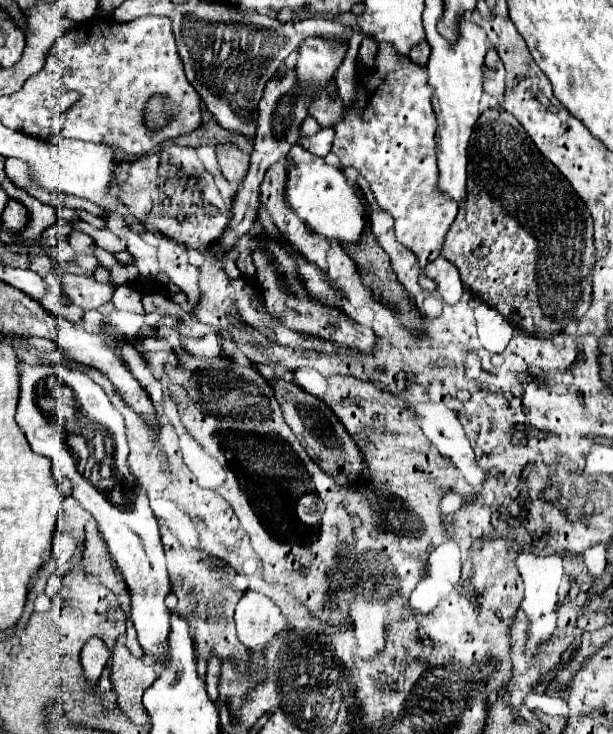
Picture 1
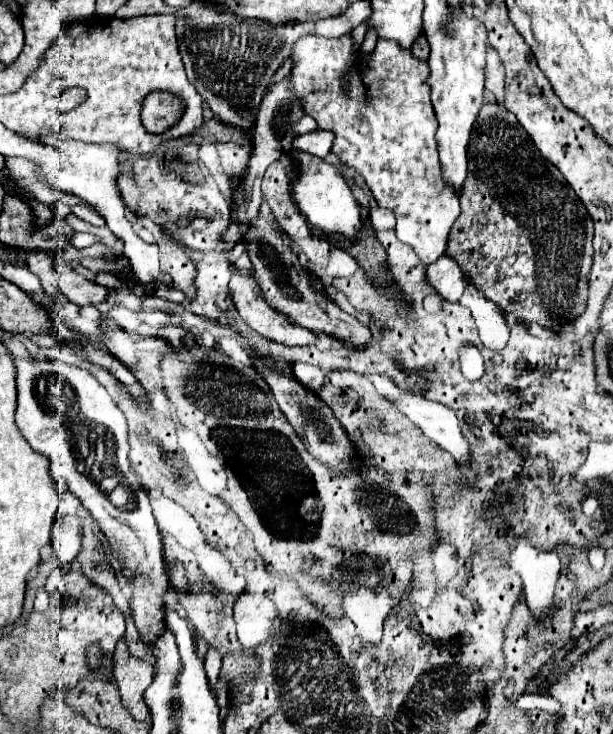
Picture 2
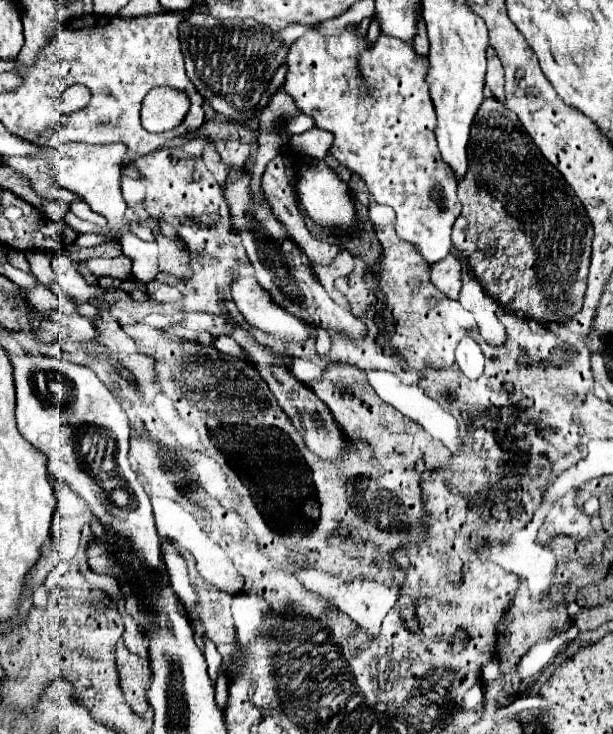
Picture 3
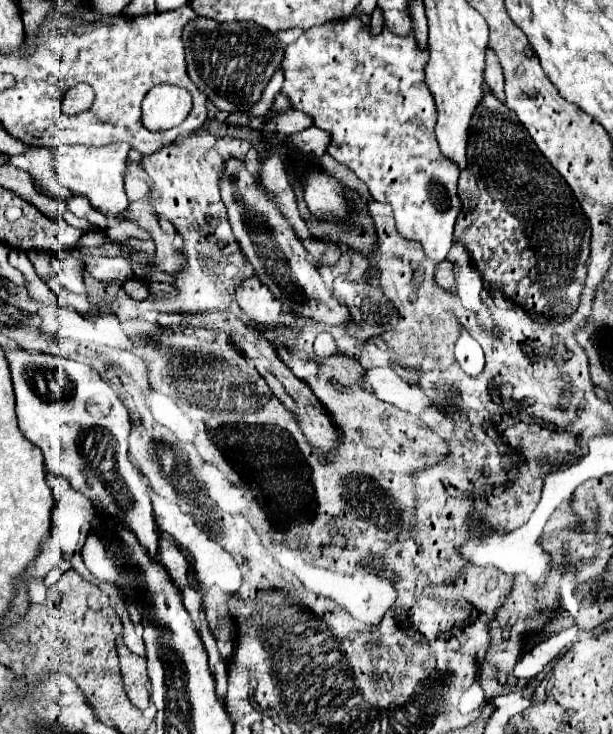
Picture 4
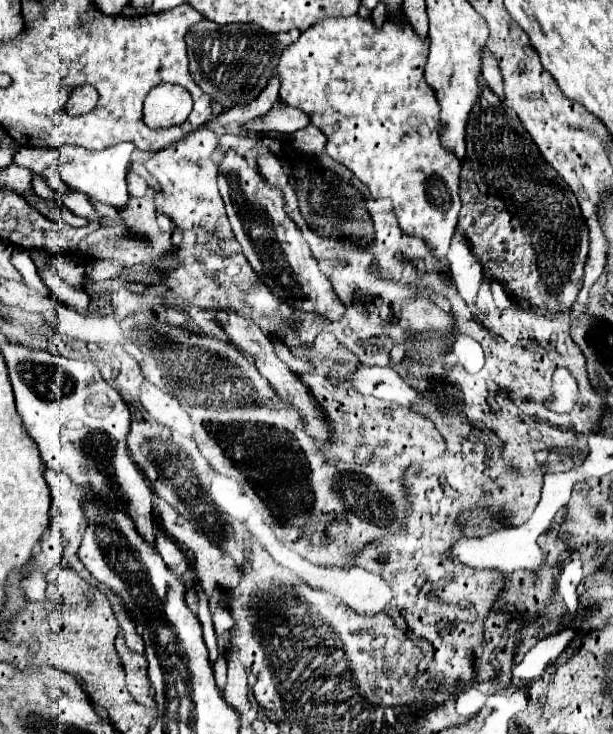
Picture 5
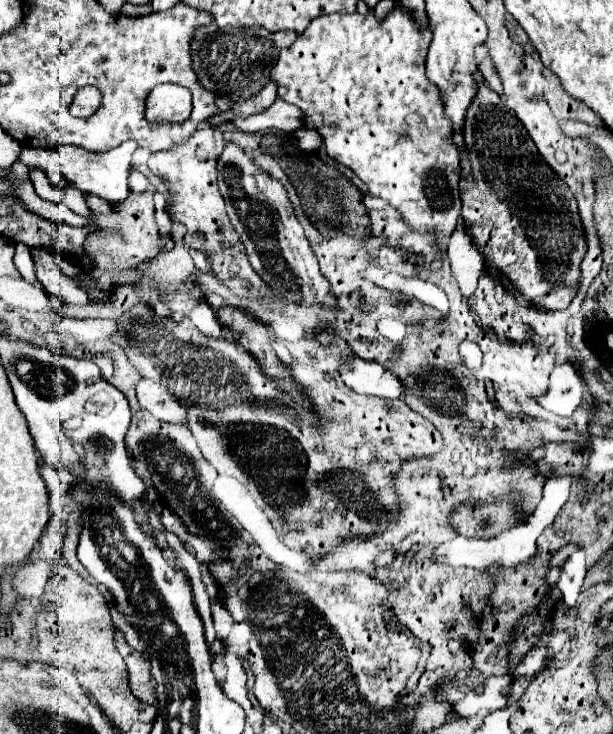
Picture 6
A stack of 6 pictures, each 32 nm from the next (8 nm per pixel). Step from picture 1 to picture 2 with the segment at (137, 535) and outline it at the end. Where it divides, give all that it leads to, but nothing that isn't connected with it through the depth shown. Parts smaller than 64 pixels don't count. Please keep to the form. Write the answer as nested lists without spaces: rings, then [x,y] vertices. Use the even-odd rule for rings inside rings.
[[[16,358],[16,372],[16,424],[32,450],[50,460],[50,474],[54,480],[66,480],[70,492],[100,524],[108,540],[110,554],[118,560],[118,566],[132,588],[132,618],[140,632],[140,640],[148,650],[154,650],[164,628],[168,628],[164,620],[164,594],[170,588],[170,580],[166,572],[162,536],[148,504],[148,496],[138,478],[114,460],[128,458],[126,418],[116,408],[104,386],[100,386],[84,368],[52,360],[28,362]],[[118,484],[128,484],[130,488],[130,502],[122,508],[110,502],[110,490]]]

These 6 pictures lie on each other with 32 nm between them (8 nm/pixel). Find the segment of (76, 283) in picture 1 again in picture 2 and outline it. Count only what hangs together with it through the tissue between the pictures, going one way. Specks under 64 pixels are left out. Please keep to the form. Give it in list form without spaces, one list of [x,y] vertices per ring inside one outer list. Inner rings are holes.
[[[56,260],[56,274],[60,292],[66,294],[68,300],[78,306],[98,306],[112,292],[110,288],[76,274],[64,260]]]

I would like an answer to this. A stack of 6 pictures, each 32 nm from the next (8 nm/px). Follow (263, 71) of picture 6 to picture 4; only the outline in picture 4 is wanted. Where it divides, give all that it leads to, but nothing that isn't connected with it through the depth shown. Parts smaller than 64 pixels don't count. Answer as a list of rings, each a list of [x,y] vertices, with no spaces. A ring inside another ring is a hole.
[[[196,16],[184,26],[182,34],[188,76],[220,112],[248,112],[260,100],[272,74],[280,68],[284,50],[302,32],[302,28],[288,28],[274,34],[254,22],[224,22],[220,38],[220,24],[216,20]]]

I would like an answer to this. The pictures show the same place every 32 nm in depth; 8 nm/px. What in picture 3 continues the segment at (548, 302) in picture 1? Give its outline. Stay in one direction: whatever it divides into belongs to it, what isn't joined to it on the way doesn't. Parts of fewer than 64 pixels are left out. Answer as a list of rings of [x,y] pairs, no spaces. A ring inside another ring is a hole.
[[[486,98],[482,102],[480,112],[476,114],[476,120],[472,124],[470,142],[468,142],[468,172],[464,176],[464,184],[460,184],[460,188],[458,188],[458,198],[462,202],[462,214],[458,216],[458,220],[454,222],[454,228],[452,228],[452,250],[456,250],[460,254],[464,268],[468,268],[476,276],[476,280],[482,284],[482,290],[486,292],[486,296],[490,296],[492,300],[502,304],[508,312],[520,312],[524,318],[536,320],[538,324],[544,324],[544,326],[564,324],[582,310],[590,256],[592,256],[592,222],[590,222],[582,202],[576,198],[574,190],[570,188],[570,184],[566,184],[562,174],[538,152],[536,144],[532,144],[532,138],[524,132],[516,114],[510,112],[504,104],[500,104],[494,98]]]

